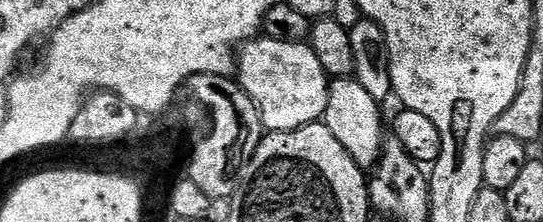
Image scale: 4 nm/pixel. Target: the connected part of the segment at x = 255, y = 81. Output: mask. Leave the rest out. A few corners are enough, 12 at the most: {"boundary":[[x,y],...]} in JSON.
{"boundary":[[255,38],[236,79],[266,132],[325,117],[330,80],[309,43]]}

